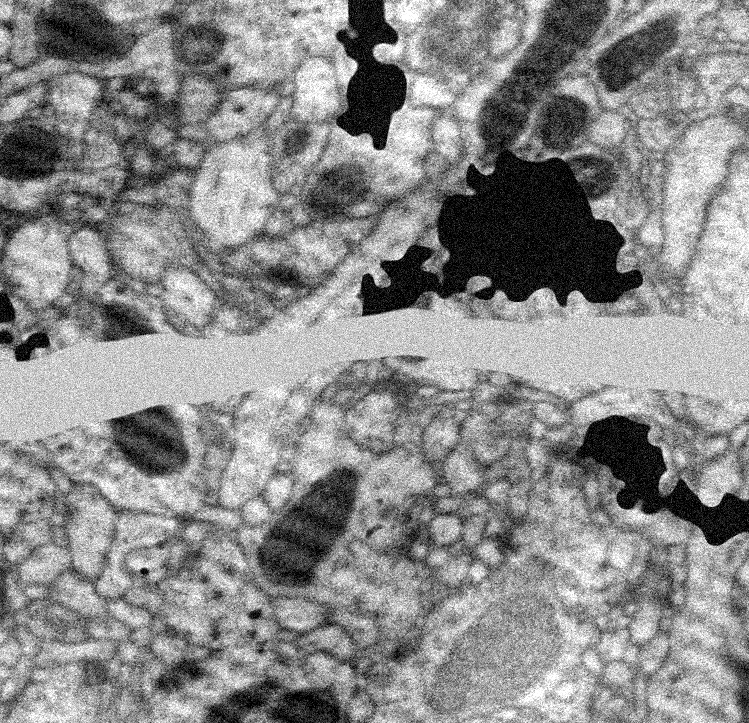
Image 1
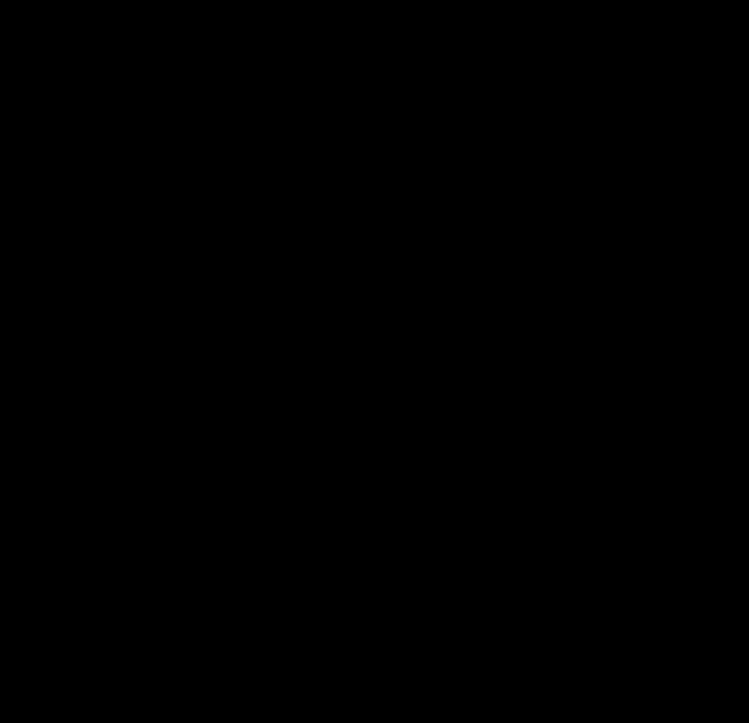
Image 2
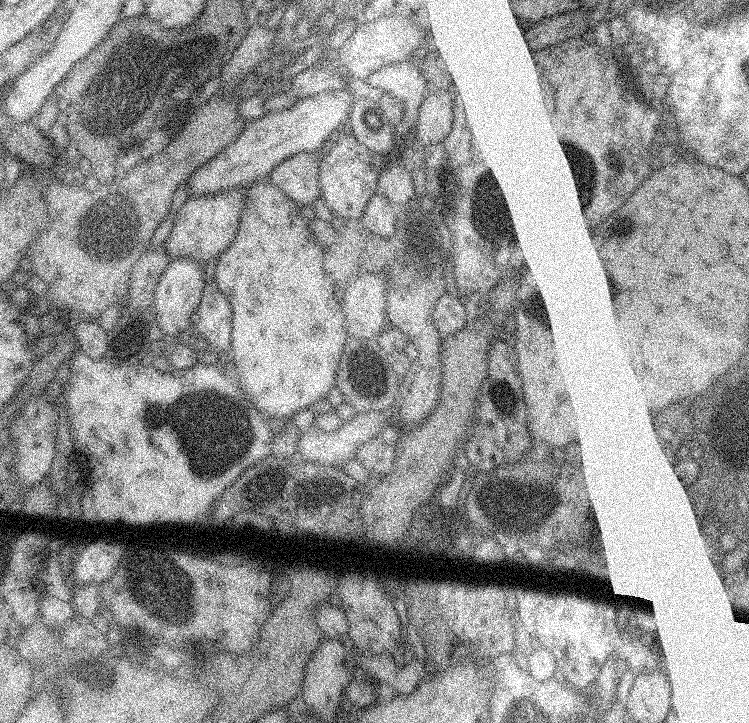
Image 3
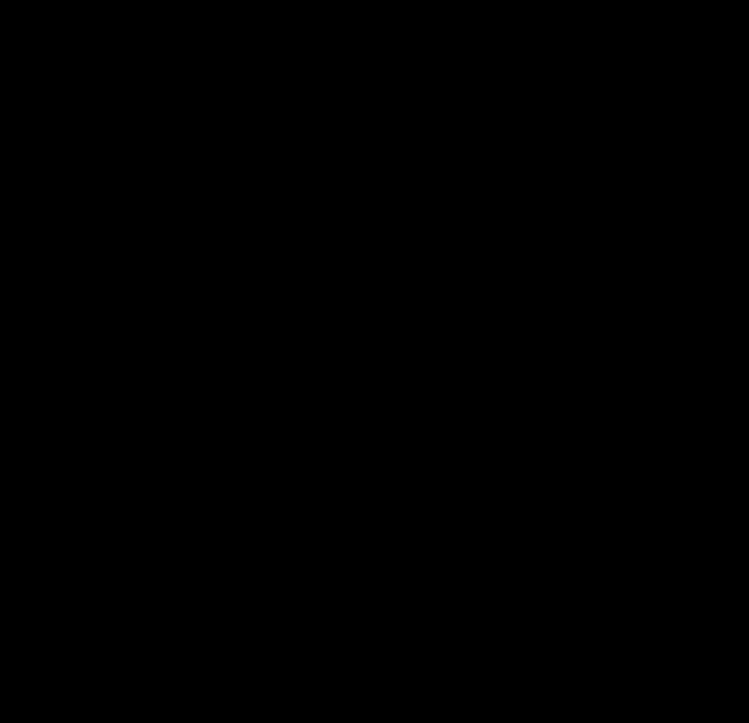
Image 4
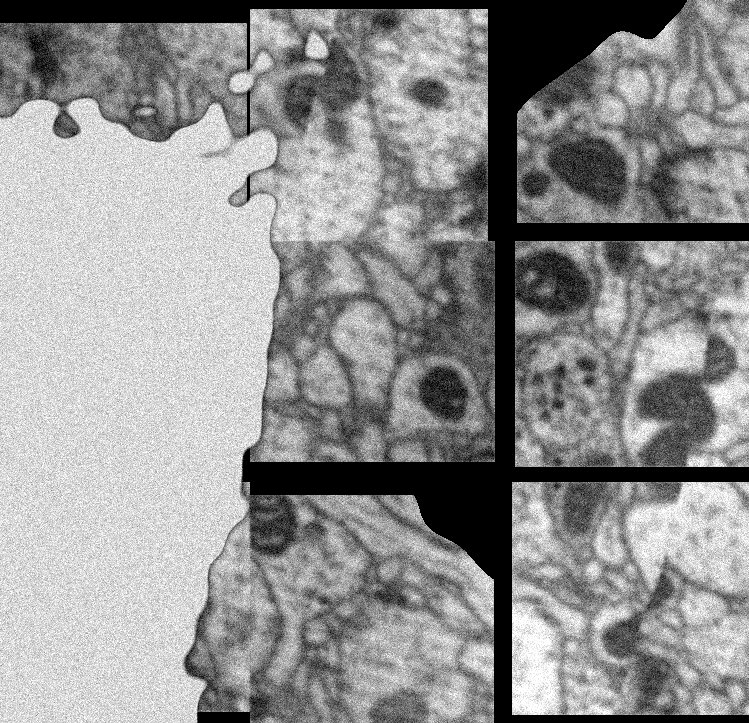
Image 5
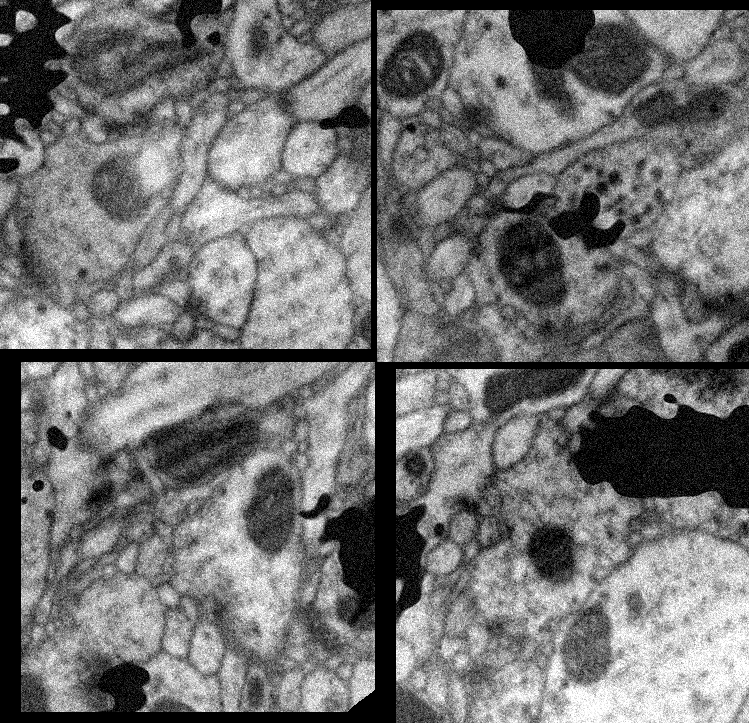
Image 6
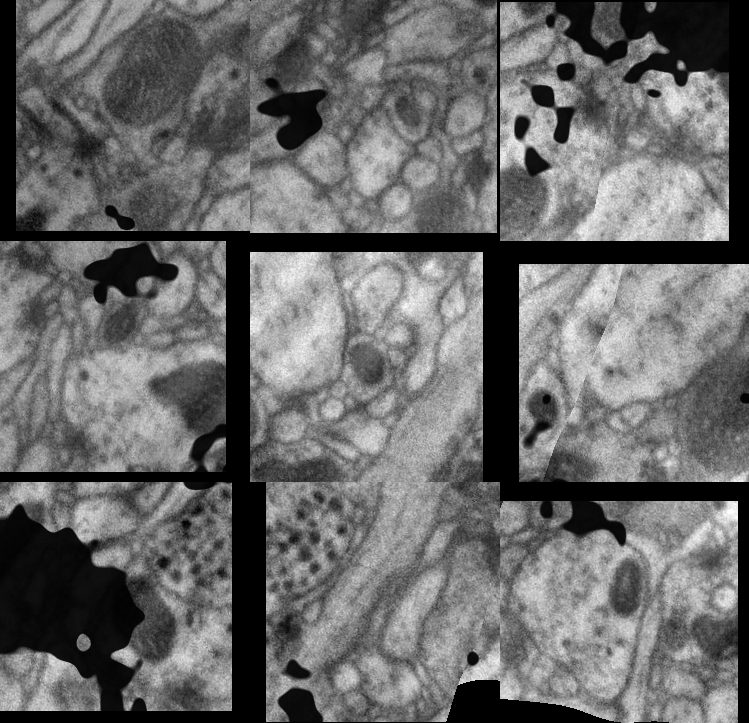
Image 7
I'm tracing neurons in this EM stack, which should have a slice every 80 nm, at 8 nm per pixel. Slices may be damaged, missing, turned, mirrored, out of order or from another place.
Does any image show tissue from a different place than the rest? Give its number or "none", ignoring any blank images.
1

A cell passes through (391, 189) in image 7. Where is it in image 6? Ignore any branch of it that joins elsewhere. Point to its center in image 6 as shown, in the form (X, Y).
(444, 559)

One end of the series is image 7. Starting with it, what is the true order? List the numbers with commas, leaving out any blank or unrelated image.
7, 3, 6, 5

